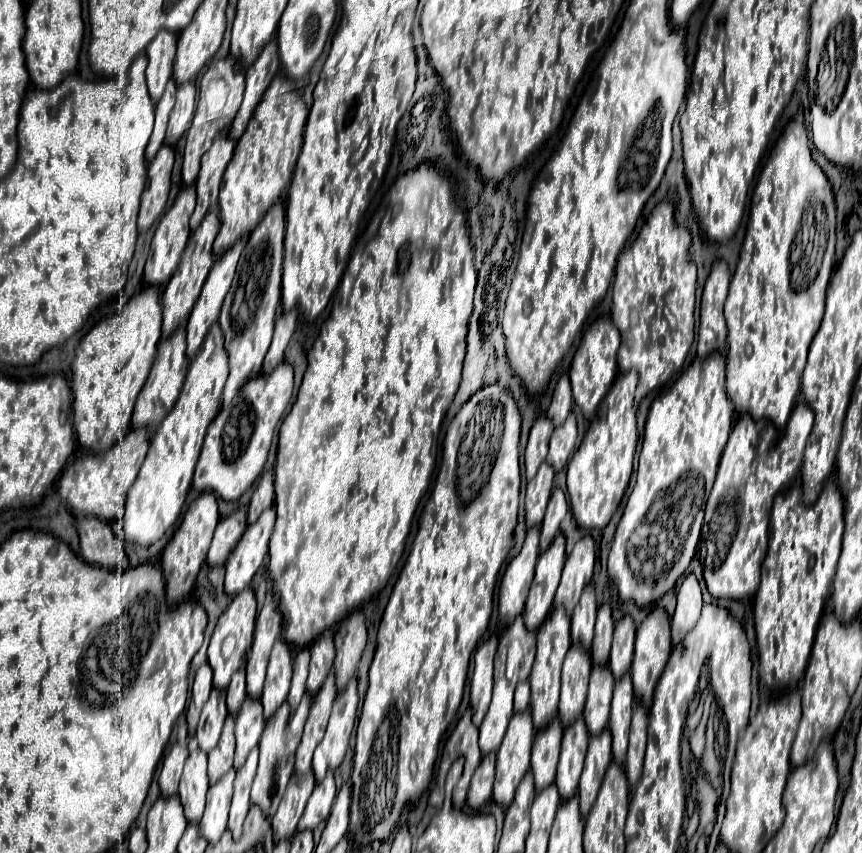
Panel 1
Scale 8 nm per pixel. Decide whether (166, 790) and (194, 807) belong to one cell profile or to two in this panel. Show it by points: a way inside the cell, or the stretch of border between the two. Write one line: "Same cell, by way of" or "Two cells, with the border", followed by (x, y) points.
Two cells, with the border (178, 795), (178, 785), (182, 776), (182, 771), (184, 770), (185, 762), (188, 758), (188, 747), (192, 740)

